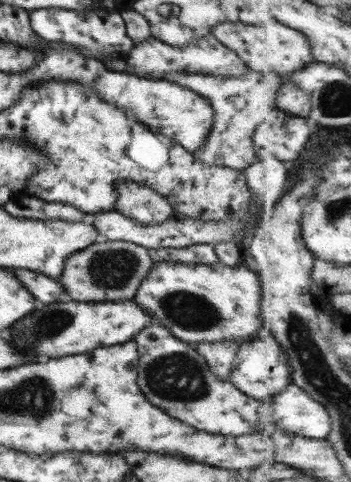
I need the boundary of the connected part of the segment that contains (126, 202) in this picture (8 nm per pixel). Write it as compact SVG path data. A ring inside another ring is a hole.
M122 180L113 186L116 191L115 210L136 223L156 225L174 216L167 199L145 185Z

